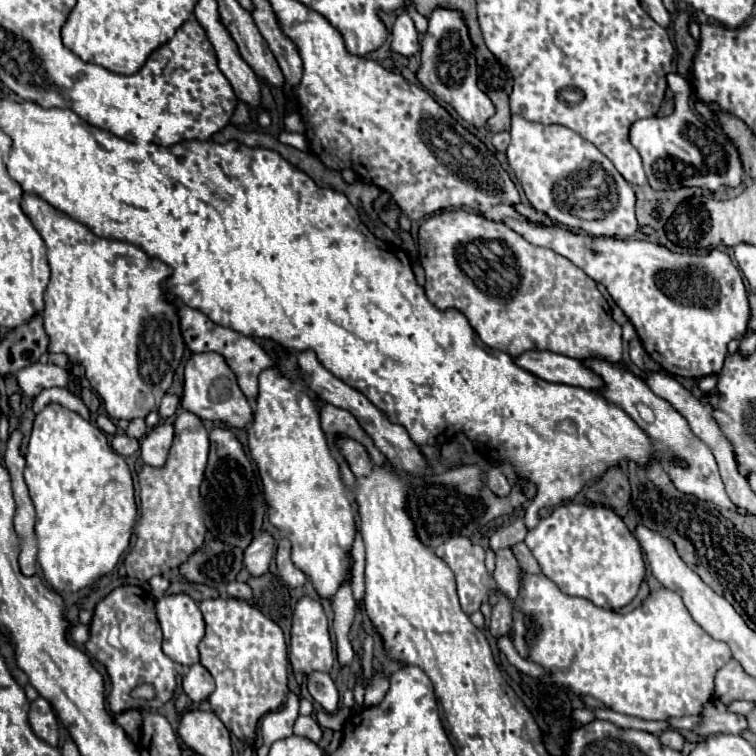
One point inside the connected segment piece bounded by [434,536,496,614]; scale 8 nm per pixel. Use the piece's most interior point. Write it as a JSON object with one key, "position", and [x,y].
{"position":[466,560]}

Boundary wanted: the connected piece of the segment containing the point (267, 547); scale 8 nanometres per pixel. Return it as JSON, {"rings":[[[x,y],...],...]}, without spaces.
{"rings":[[[262,532],[258,534],[258,538],[254,538],[254,542],[250,542],[250,546],[244,550],[244,566],[250,570],[252,576],[268,572],[274,548],[274,536],[270,532]]]}

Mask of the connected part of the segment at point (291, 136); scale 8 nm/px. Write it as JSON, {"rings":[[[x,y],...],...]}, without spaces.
{"rings":[[[283,131],[279,135],[278,139],[286,145],[292,146],[298,150],[306,151],[308,150],[308,140],[306,136],[299,133]]]}

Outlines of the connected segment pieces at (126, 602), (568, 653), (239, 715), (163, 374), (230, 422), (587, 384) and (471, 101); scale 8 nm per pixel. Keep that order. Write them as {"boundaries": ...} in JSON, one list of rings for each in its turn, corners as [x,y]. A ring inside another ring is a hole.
{"boundaries":[[[[118,586],[108,596],[104,596],[96,608],[94,618],[90,622],[90,640],[86,642],[86,652],[90,658],[102,662],[108,670],[108,676],[112,680],[112,692],[108,696],[110,710],[114,714],[130,710],[130,708],[148,708],[156,710],[162,704],[166,704],[176,690],[176,676],[180,674],[182,666],[176,664],[172,658],[168,658],[162,648],[162,630],[158,626],[156,610],[154,610],[154,598],[140,586]],[[112,626],[118,626],[122,632],[122,650],[108,644],[108,632]],[[140,684],[154,684],[156,686],[156,698],[154,700],[134,700],[130,692]]],[[[528,574],[518,594],[518,608],[524,618],[532,616],[540,628],[538,638],[528,644],[528,660],[544,666],[544,682],[568,686],[578,696],[590,696],[602,706],[620,714],[644,718],[644,720],[668,720],[680,716],[700,714],[702,706],[714,698],[714,676],[732,658],[730,648],[724,642],[714,640],[704,632],[686,610],[682,598],[668,590],[650,592],[644,604],[628,614],[616,614],[594,606],[586,598],[574,598],[564,594],[544,574]]],[[[236,598],[200,602],[206,634],[198,644],[200,664],[212,674],[216,690],[208,702],[224,726],[244,744],[256,738],[256,726],[268,712],[278,710],[288,696],[288,648],[284,632],[258,608]]],[[[24,196],[22,210],[42,236],[52,268],[44,294],[44,328],[50,336],[48,350],[64,352],[70,360],[84,364],[86,378],[102,398],[112,420],[146,418],[152,410],[158,410],[186,350],[178,306],[164,296],[164,282],[172,276],[170,266],[146,256],[132,244],[98,238],[84,224],[70,220],[70,216],[52,208],[42,198]]],[[[198,352],[188,358],[184,368],[182,408],[200,416],[202,420],[222,422],[230,428],[244,428],[252,420],[250,400],[244,396],[236,382],[236,374],[218,352]]],[[[526,350],[526,354],[514,358],[514,364],[546,382],[580,386],[586,390],[596,390],[602,386],[602,380],[582,362],[564,354],[550,354],[548,350]]],[[[434,8],[428,16],[428,30],[422,38],[420,52],[420,70],[418,80],[430,92],[434,92],[440,100],[448,102],[468,124],[482,128],[490,116],[494,116],[494,104],[490,98],[478,88],[478,72],[476,72],[476,54],[472,40],[468,36],[468,26],[464,22],[464,14],[460,10],[450,8]]]]}

